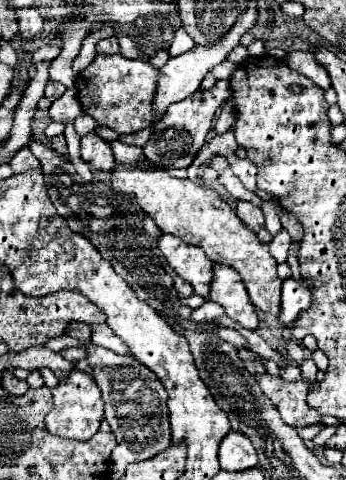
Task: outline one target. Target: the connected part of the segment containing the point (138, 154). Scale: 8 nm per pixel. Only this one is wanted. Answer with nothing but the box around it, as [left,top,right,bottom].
[109,140,142,165]

